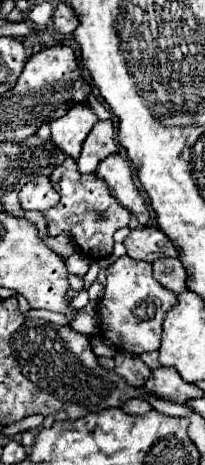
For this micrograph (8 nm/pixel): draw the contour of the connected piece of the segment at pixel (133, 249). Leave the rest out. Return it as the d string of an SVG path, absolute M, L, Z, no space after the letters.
M156 227L130 231L130 235L124 239L124 247L132 259L150 261L150 263L160 257L178 257L176 247Z

